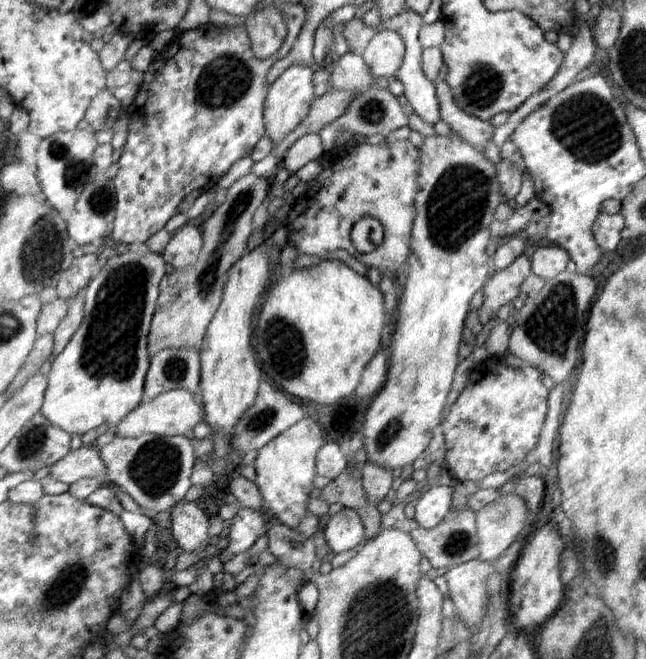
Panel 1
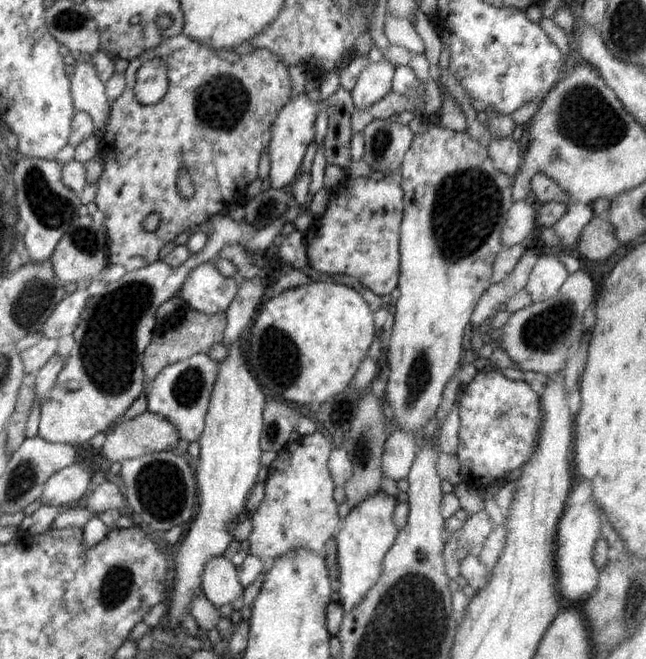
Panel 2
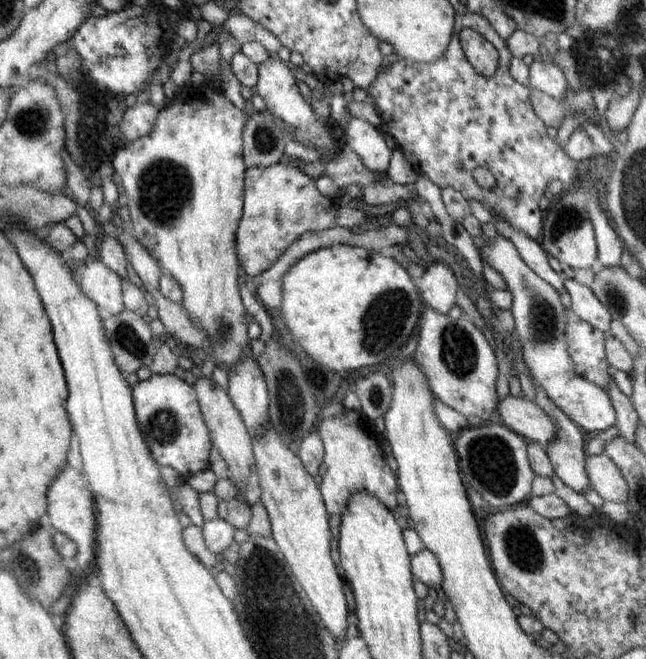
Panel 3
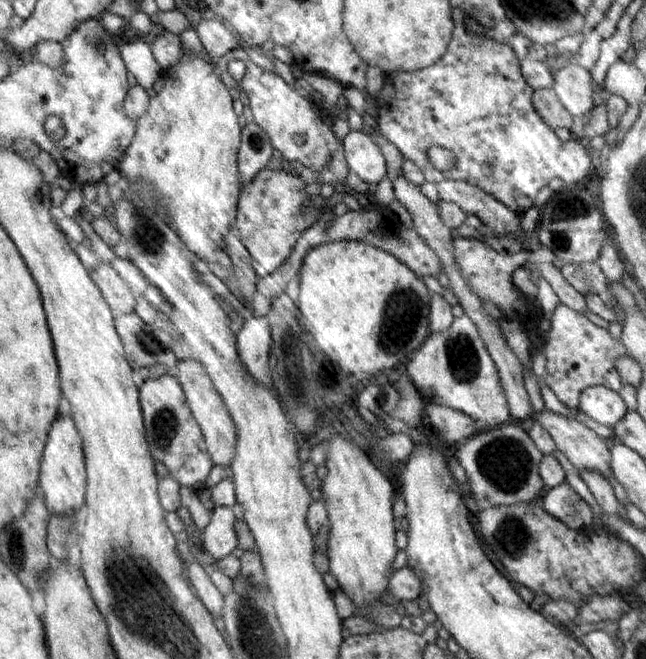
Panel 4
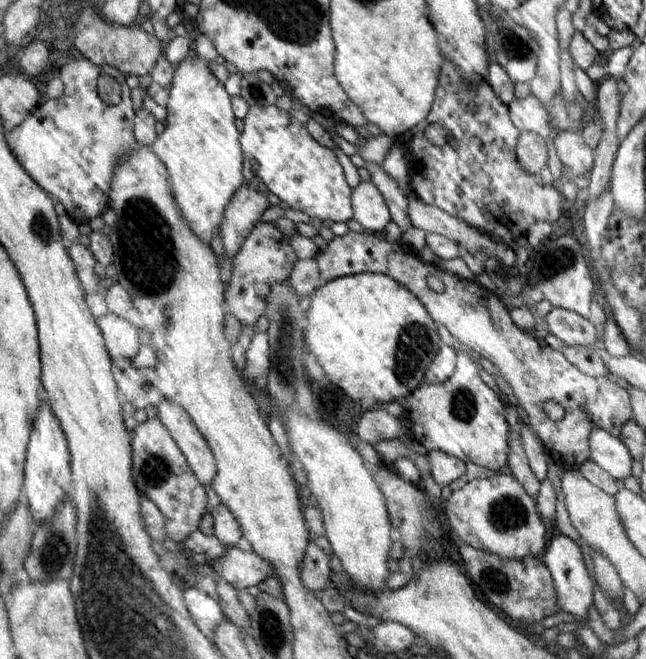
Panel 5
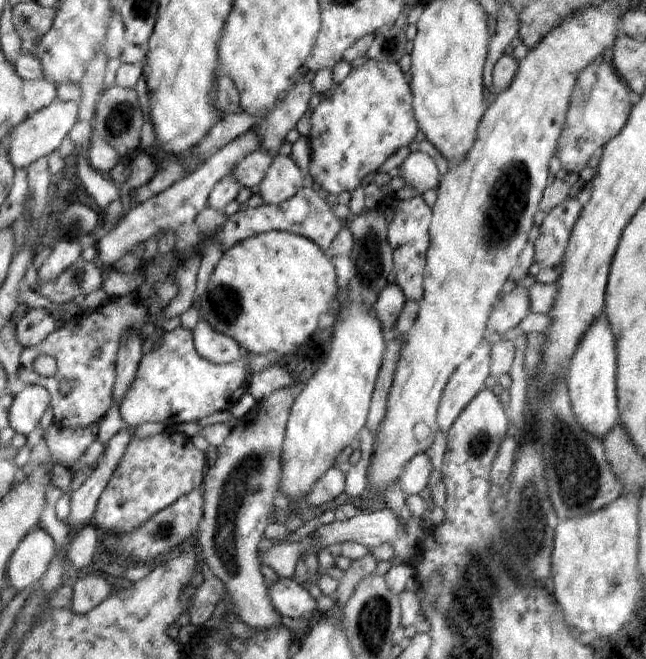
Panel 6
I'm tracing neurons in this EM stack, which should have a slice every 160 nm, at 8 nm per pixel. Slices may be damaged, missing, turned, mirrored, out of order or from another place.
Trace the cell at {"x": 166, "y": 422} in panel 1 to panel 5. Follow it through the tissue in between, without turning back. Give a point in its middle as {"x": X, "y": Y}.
{"x": 594, "y": 513}

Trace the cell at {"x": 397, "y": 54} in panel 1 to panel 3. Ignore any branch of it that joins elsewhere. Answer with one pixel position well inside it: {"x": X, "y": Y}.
{"x": 277, "y": 85}

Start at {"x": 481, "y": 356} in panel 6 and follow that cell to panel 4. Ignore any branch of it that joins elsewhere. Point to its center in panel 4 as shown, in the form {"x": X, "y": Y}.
{"x": 218, "y": 425}

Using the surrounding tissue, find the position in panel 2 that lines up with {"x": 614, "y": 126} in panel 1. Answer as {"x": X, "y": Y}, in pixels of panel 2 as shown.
{"x": 608, "y": 111}

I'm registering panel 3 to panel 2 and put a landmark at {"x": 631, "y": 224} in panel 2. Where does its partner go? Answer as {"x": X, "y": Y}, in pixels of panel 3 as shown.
{"x": 9, "y": 230}

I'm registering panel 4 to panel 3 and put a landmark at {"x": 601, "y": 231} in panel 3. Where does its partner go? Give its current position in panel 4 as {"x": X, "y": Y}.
{"x": 601, "y": 220}

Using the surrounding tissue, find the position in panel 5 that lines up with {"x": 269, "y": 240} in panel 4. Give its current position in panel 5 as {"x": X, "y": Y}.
{"x": 275, "y": 278}

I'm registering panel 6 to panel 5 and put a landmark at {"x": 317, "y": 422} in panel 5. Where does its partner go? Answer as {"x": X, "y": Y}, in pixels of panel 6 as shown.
{"x": 332, "y": 386}

